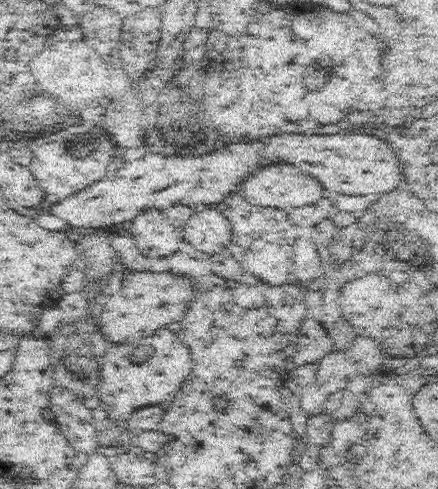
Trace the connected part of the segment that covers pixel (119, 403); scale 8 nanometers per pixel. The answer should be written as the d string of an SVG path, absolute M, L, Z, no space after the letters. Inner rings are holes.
M168 323L161 329L154 329L153 333L144 333L138 339L126 340L117 343L111 337L107 342L103 354L99 357L99 365L96 374L96 389L105 408L115 421L124 422L124 427L129 425L129 417L136 409L143 408L151 404L168 404L176 397L178 389L185 383L191 373L194 361L188 345L183 343L183 338L177 335L175 325Z

